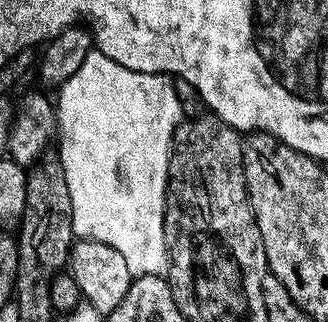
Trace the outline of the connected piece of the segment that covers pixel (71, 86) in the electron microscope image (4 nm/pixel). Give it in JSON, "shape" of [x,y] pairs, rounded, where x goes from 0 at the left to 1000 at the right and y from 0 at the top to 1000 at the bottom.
{"shape":[[[280,155],[268,180],[256,180],[244,217],[207,242],[171,286],[171,345],[177,354],[177,407],[183,447],[189,435],[189,484],[183,506],[189,537],[201,547],[207,602],[220,615],[220,702],[229,736],[253,745],[302,745],[341,764],[378,801],[399,860],[506,857],[518,842],[518,780],[506,761],[506,686],[500,680],[500,565],[518,559],[512,488],[524,469],[524,425],[543,404],[555,335],[543,323],[543,298],[527,258],[503,233],[476,224],[418,224],[366,205],[366,193],[341,193],[317,165]]]}

